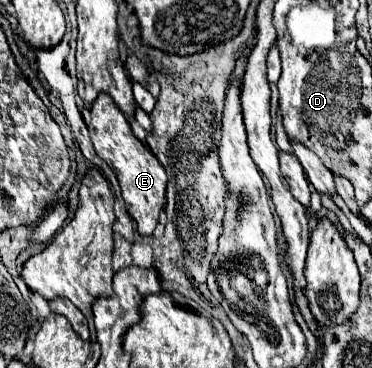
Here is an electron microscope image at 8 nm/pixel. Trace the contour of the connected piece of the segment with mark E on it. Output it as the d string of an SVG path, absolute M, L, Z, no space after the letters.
M100 93L90 113L92 113L92 119L88 123L88 131L94 143L96 155L104 159L106 163L110 163L110 167L114 169L116 179L122 189L122 197L126 201L126 209L136 223L136 231L140 235L152 235L154 227L158 225L158 215L164 209L166 171L156 161L154 153L134 137L128 121L122 117L122 113L118 113L118 107L114 105L110 95Z

